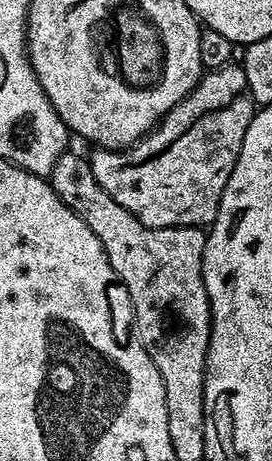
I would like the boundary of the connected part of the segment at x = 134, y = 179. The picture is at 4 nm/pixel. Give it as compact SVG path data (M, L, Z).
M231 62L222 68L209 69L197 86L135 144L121 150L95 147L94 153L88 156L92 174L96 174L96 182L100 182L100 186L108 190L108 194L112 194L112 198L116 198L116 202L120 202L120 206L124 206L124 210L131 212L144 226L209 226L214 223L224 186L228 186L240 146L244 146L244 130L248 130L248 122L252 122L255 111L256 105L248 90L248 78L241 66Z

